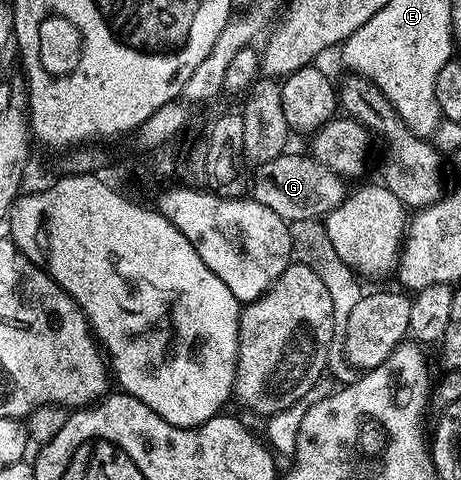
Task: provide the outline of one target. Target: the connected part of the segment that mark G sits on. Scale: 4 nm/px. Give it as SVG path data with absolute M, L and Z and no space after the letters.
M284 152L269 162L258 164L255 181L251 183L251 193L257 203L274 210L286 223L305 225L335 210L346 197L347 183L327 165L314 159L312 154L290 153Z

